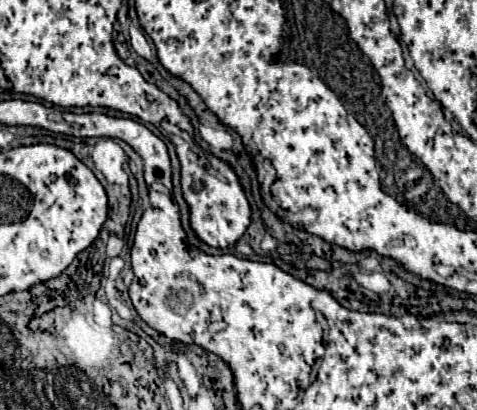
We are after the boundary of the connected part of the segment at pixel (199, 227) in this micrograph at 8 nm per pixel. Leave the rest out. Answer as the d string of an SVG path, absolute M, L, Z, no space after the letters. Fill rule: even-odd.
M177 137L175 147L181 163L181 191L189 207L191 229L209 247L217 247L217 249L231 247L251 223L251 207L243 193L243 187L239 185L239 181L225 181L225 179L219 179L217 175L205 173L205 169L199 167L197 155L191 151L189 141Z

